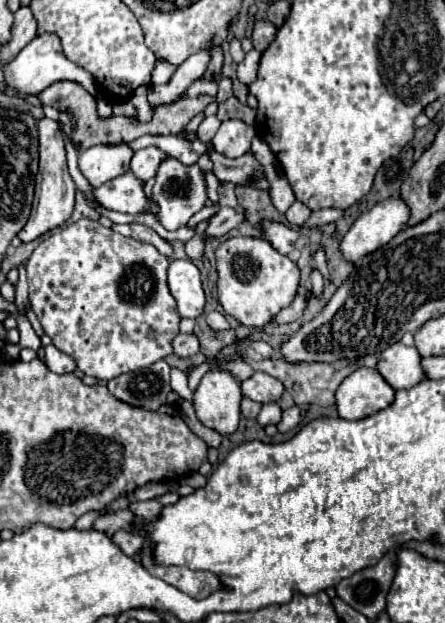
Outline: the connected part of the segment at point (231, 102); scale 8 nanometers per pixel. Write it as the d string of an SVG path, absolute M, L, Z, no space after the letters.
M235 96L227 98L225 102L219 102L219 110L217 110L217 118L219 120L231 120L231 118L237 118L237 120L243 120L245 124L253 126L255 124L255 110L241 104Z

